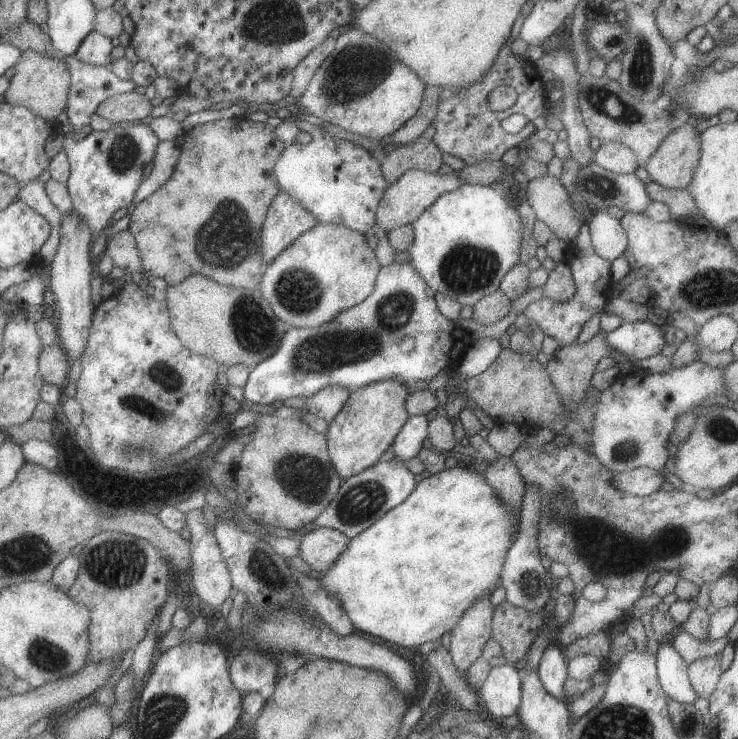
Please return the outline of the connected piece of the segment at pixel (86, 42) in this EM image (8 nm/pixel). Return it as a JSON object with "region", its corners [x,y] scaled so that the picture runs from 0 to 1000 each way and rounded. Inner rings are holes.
{"region":[[[126,41],[104,62],[99,78],[121,89],[144,91],[153,84],[149,77],[152,66],[150,53]]]}

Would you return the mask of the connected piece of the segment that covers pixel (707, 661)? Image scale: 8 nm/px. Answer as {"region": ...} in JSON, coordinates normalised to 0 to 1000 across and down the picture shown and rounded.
{"region":[[[950,889],[931,903],[932,916],[943,942],[959,945],[978,911],[973,893],[966,889]]]}

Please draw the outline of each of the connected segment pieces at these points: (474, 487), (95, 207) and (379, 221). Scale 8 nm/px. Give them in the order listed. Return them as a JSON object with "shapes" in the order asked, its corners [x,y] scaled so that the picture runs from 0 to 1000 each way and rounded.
{"shapes":[[[[640,629],[615,631],[589,640],[579,647],[572,648],[562,656],[560,666],[538,685],[530,687],[519,697],[519,701],[509,704],[500,714],[476,727],[467,744],[457,752],[457,758],[451,760],[449,769],[443,774],[435,777],[432,788],[438,790],[438,796],[446,801],[446,806],[457,806],[459,817],[465,820],[462,825],[470,828],[477,848],[482,854],[495,855],[505,863],[546,874],[546,877],[562,877],[573,869],[587,869],[598,863],[603,855],[610,853],[619,844],[619,839],[627,834],[627,828],[633,828],[638,823],[638,817],[644,817],[646,812],[652,812],[652,806],[665,804],[675,793],[678,793],[679,774],[682,774],[682,760],[687,752],[687,744],[692,742],[692,736],[698,733],[702,719],[702,700],[698,698],[698,690],[687,682],[682,682],[682,677],[676,677],[676,671],[671,671],[668,660],[660,655],[653,633]]],[[[192,165],[159,166],[144,177],[123,177],[107,192],[87,183],[84,202],[91,211],[93,238],[89,252],[96,267],[98,284],[118,303],[126,319],[131,319],[146,304],[156,284],[172,281],[183,265],[183,256],[198,237],[207,219],[214,187]]],[[[550,230],[535,246],[526,248],[519,258],[519,265],[514,272],[514,279],[508,287],[508,302],[522,314],[533,311],[543,304],[556,304],[560,298],[565,298],[577,281],[581,281],[591,268],[600,261],[617,257],[629,245],[622,244],[617,235],[610,231],[607,235],[584,235],[570,233],[570,230]]]]}

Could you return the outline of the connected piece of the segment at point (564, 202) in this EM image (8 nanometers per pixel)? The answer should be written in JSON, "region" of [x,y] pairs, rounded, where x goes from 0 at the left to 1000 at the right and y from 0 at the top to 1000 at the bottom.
{"region":[[[741,235],[715,245],[710,258],[726,298],[737,300],[752,322],[768,330],[779,327],[789,300],[760,245]]]}

